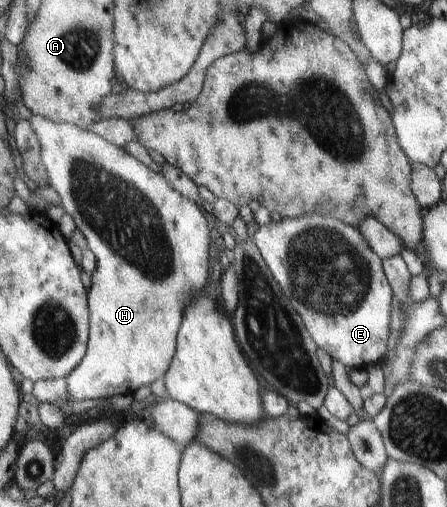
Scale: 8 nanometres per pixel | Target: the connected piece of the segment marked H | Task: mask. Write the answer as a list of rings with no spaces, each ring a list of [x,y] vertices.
[[[33,113],[31,126],[35,129],[35,134],[39,137],[40,145],[42,146],[41,156],[44,162],[50,186],[60,195],[62,199],[61,206],[65,212],[69,213],[75,219],[78,229],[83,232],[88,240],[90,249],[97,256],[97,270],[95,274],[91,275],[91,290],[88,291],[88,301],[90,304],[91,318],[90,318],[90,341],[88,344],[88,353],[85,355],[83,362],[69,376],[66,376],[68,394],[74,400],[91,400],[93,398],[113,398],[119,394],[135,395],[139,388],[149,387],[157,380],[165,380],[167,371],[172,365],[172,360],[176,358],[178,353],[178,334],[180,333],[180,326],[184,321],[185,309],[188,304],[200,293],[201,289],[205,289],[211,281],[210,277],[212,268],[209,267],[211,262],[211,230],[207,224],[205,214],[199,210],[199,206],[191,199],[184,197],[177,190],[167,182],[167,179],[162,174],[157,174],[142,162],[139,162],[127,148],[117,146],[109,142],[97,133],[91,131],[84,131],[78,126],[71,123],[56,123],[47,117]]]

